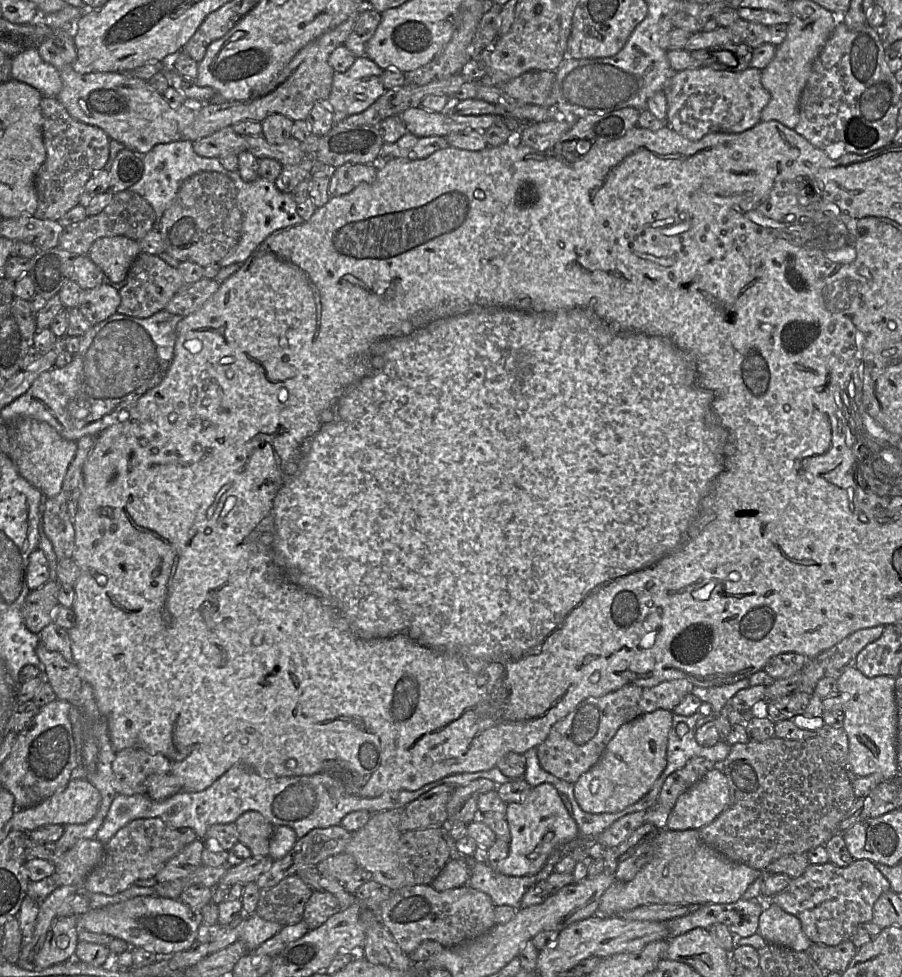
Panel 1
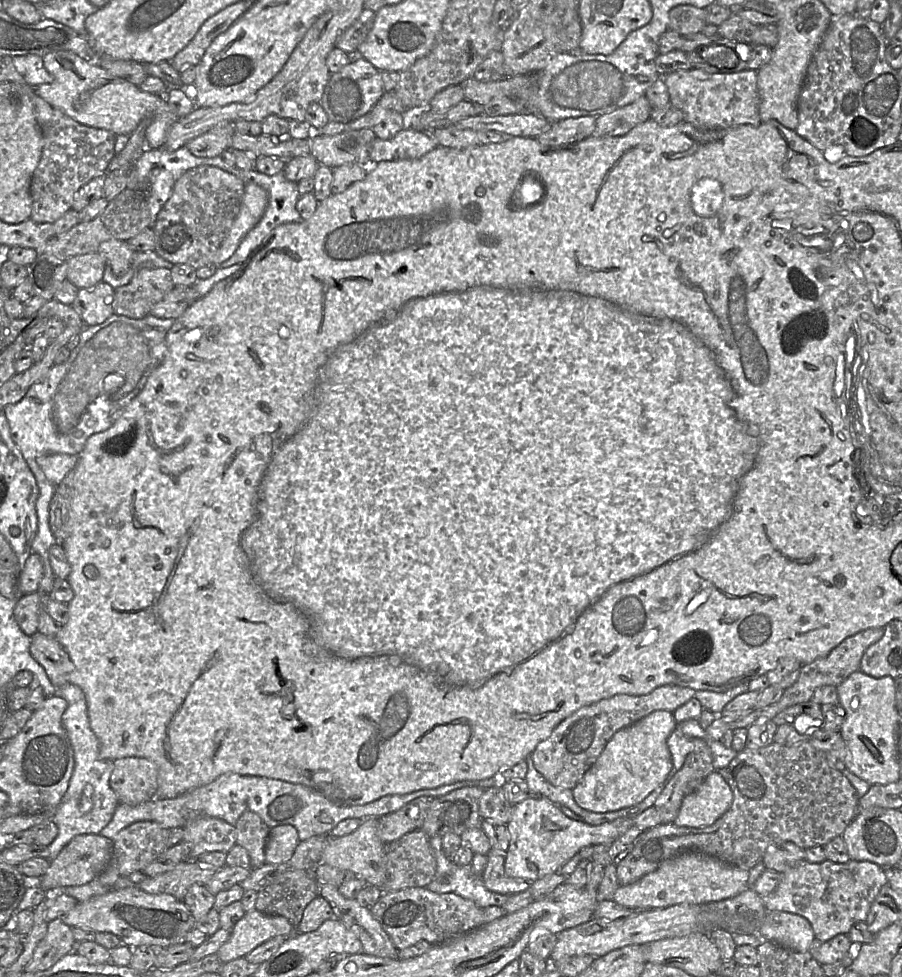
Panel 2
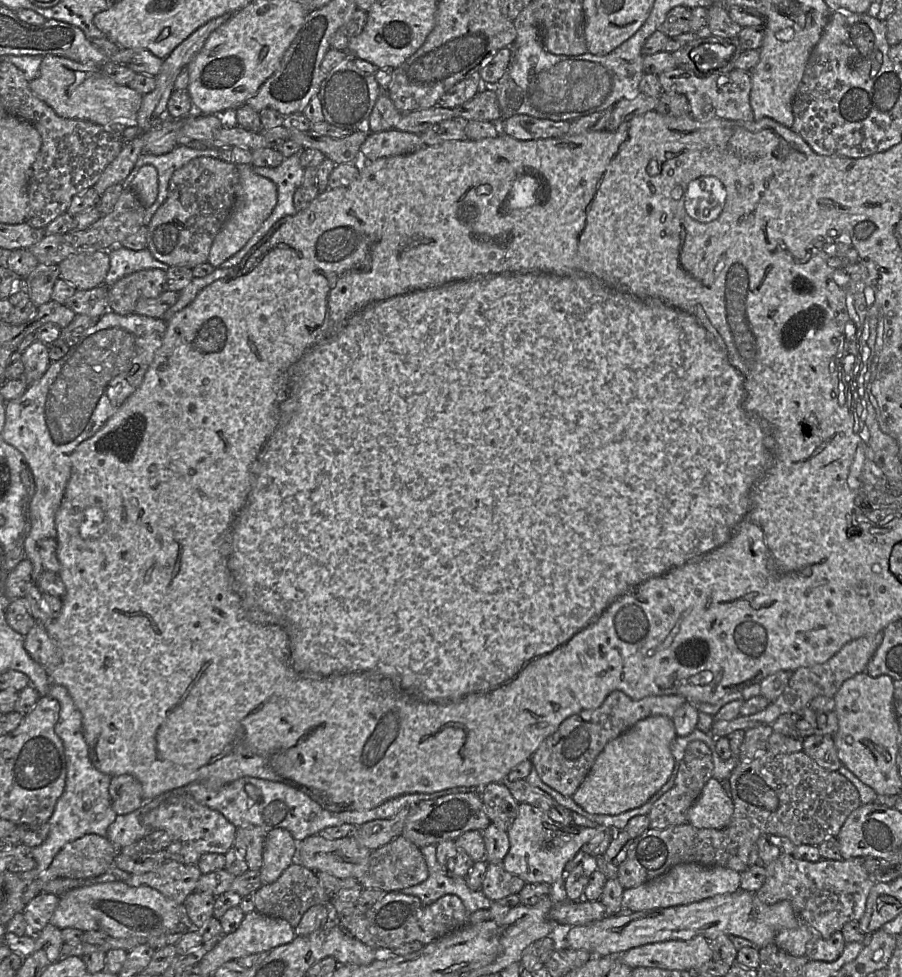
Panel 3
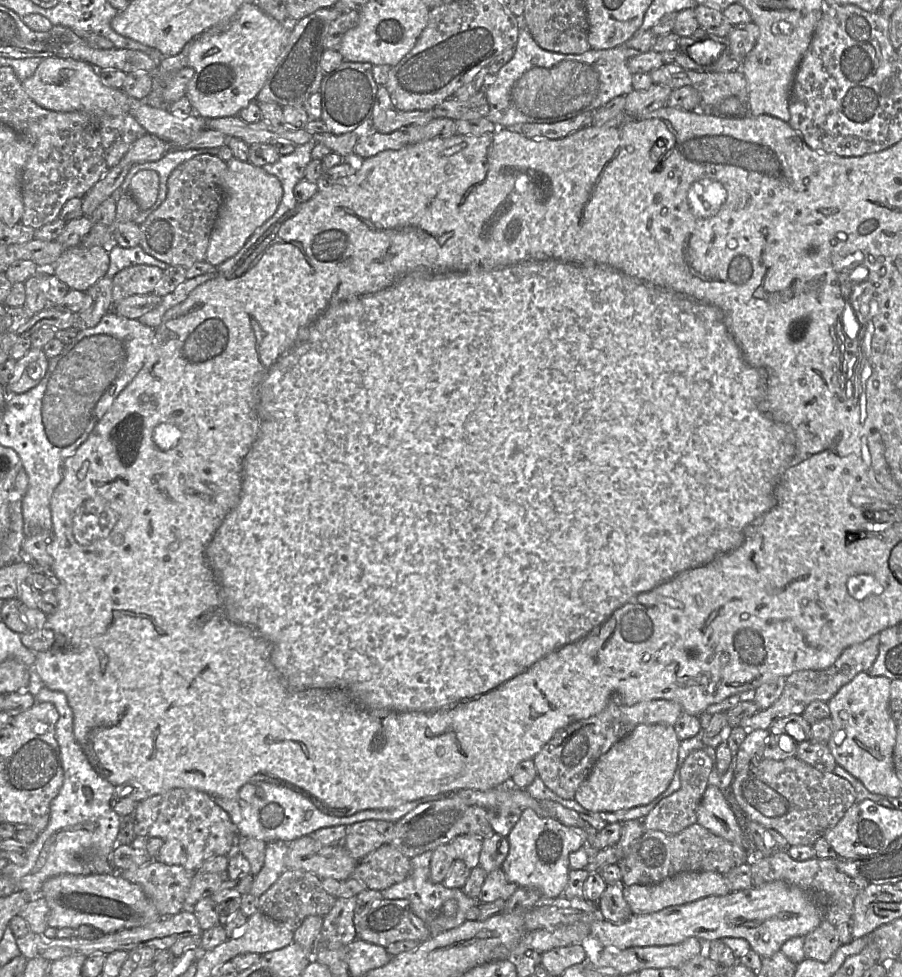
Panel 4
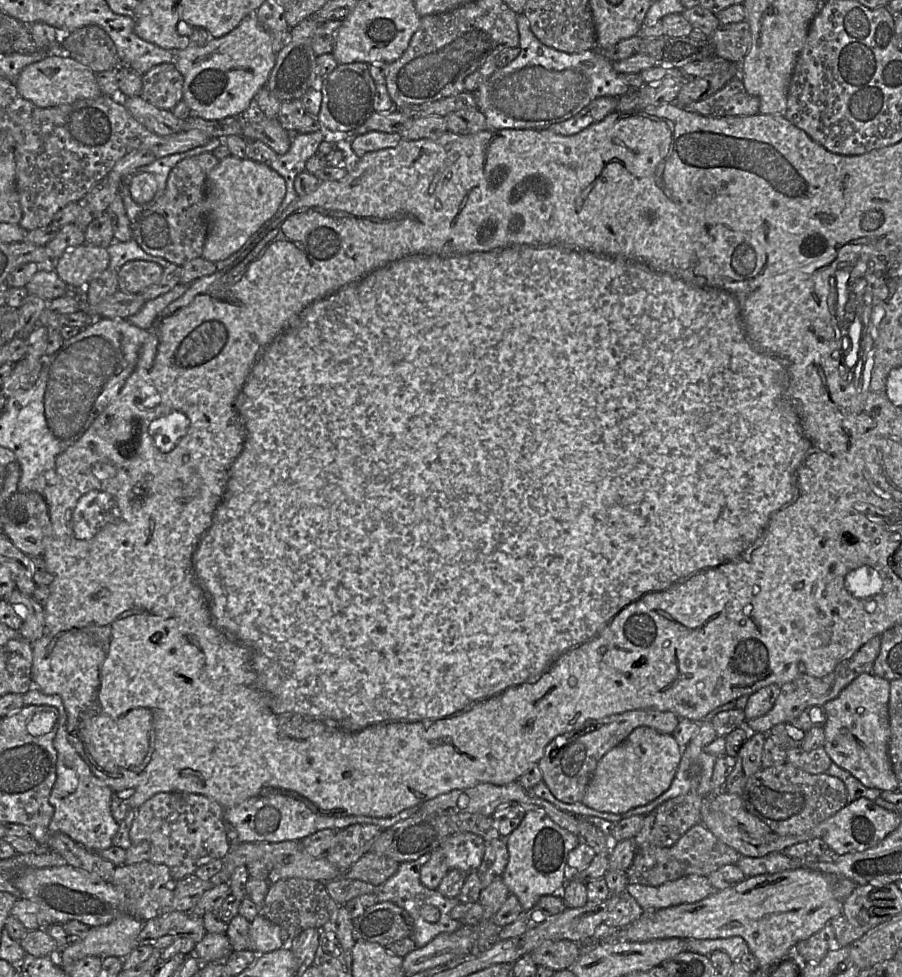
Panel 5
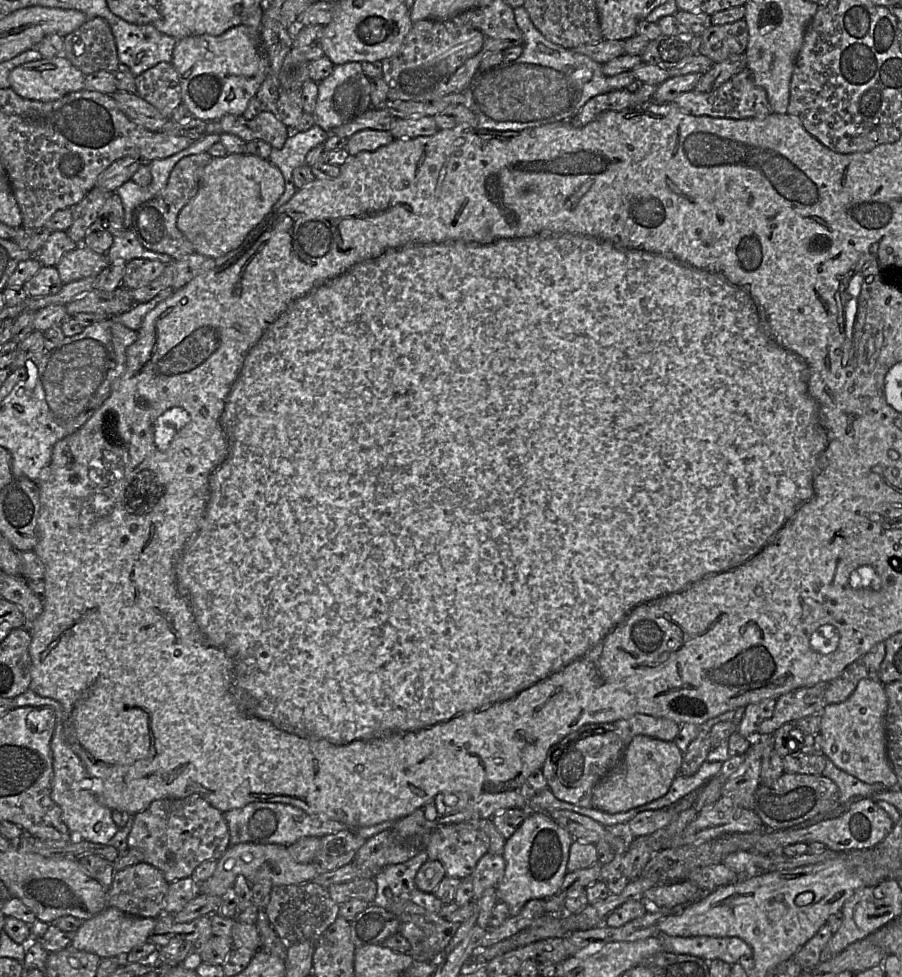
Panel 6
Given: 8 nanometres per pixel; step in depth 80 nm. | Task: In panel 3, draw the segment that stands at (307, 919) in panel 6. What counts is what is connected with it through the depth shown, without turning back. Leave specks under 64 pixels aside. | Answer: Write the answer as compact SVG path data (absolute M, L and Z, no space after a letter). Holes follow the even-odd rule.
M298 863L290 865L275 882L263 885L254 895L257 912L285 919L294 929L309 908L319 904L329 905L332 897L321 885L316 872Z

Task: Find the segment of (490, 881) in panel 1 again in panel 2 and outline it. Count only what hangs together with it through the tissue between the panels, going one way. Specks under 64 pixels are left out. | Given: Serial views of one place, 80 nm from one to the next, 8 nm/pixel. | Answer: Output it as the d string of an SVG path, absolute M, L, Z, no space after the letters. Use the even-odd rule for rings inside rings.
M443 837L430 839L432 852L437 861L436 874L433 881L426 886L435 893L455 893L473 901L478 907L502 906L509 895L498 894L488 890L481 877L472 871L472 865L458 866L448 859L442 849Z

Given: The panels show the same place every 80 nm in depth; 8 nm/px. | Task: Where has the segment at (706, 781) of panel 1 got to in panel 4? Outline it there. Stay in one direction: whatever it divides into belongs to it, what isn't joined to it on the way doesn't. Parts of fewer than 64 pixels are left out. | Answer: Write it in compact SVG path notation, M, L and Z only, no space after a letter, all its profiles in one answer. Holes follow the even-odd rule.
M707 786L697 809L697 823L713 834L746 848L750 856L750 840L740 827L726 793L718 787Z

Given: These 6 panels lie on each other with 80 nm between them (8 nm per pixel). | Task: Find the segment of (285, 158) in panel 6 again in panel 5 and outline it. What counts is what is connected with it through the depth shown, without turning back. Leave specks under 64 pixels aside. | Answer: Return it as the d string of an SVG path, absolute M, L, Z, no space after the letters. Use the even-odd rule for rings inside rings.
M323 129L308 134L296 133L291 137L289 150L283 155L277 154L274 160L266 163L283 177L286 183L286 193L275 217L255 235L254 241L272 221L279 218L285 209L297 199L294 180L298 174L305 170L307 160L317 153L318 146L325 139L326 134Z

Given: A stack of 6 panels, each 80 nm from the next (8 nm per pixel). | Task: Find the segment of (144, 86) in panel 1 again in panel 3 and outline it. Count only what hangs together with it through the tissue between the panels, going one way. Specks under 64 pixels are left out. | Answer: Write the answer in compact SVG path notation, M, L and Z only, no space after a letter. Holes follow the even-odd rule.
M44 56L39 75L29 82L32 93L61 117L85 120L99 125L130 125L136 120L143 95L127 85L118 85L97 65L80 63L68 58Z

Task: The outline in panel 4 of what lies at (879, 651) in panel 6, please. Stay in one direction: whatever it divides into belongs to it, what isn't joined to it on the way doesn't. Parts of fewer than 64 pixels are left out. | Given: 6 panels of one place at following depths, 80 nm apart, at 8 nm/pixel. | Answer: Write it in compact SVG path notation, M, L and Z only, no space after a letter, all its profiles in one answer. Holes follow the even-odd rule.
M880 634L864 642L847 647L829 668L824 670L800 670L786 678L784 690L779 699L765 710L743 719L740 727L747 731L769 729L773 722L790 715L801 715L813 701L828 702L844 685L853 680L860 672L868 672L879 654Z

